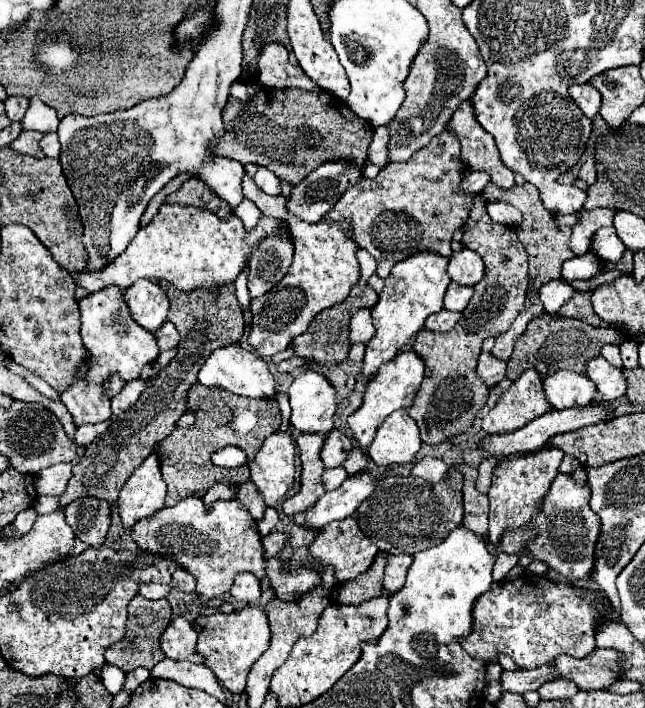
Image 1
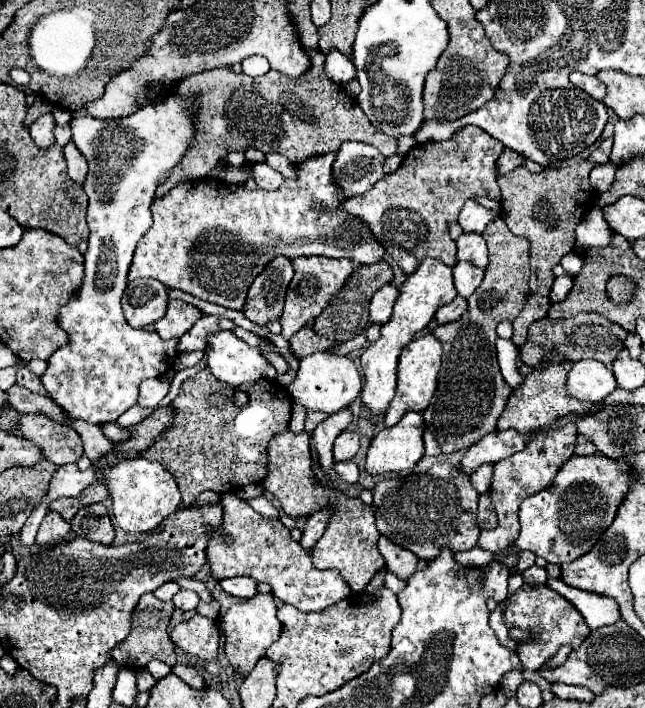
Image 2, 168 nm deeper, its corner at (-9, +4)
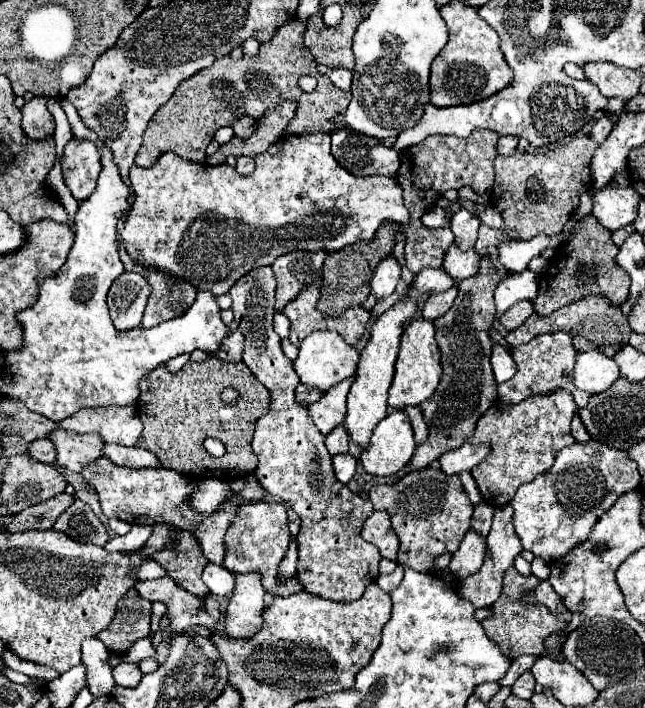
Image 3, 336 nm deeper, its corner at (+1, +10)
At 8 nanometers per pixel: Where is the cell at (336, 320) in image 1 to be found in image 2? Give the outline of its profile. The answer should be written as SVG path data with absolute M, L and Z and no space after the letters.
M380 260L372 266L358 266L352 272L352 278L348 278L348 282L342 286L342 290L336 296L332 296L328 306L314 320L314 330L322 336L328 336L328 338L334 338L334 340L340 340L340 342L350 340L352 334L358 334L366 328L370 298L374 296L376 290L380 290L380 286L384 286L388 282L392 282L392 268L386 260Z

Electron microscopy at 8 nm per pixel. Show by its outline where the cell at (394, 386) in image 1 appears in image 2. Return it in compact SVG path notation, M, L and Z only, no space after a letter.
M424 334L414 338L400 356L400 364L398 364L398 388L396 388L396 396L390 402L390 408L384 414L384 422L386 426L394 426L396 422L400 422L400 418L414 410L414 412L424 412L436 392L436 384L438 384L438 372L440 372L440 364L442 364L442 344L434 338L434 334Z

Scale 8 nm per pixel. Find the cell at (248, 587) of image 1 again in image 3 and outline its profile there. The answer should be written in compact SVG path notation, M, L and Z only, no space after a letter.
M208 564L202 572L202 580L204 584L210 588L210 594L216 594L216 596L226 596L234 590L234 582L236 582L236 576L226 570L224 566L218 566L218 564Z

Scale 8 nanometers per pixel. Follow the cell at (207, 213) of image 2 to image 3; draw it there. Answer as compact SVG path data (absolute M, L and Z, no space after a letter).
M306 134L306 136L284 136L284 138L280 138L264 154L256 156L256 172L250 174L250 176L240 176L228 164L222 164L222 166L190 164L190 162L184 162L182 158L174 156L172 152L168 152L166 156L162 156L162 160L158 160L158 164L154 164L154 168L142 170L138 166L132 166L130 168L130 186L134 190L134 202L132 202L132 210L126 216L124 226L120 230L120 238L126 244L126 252L132 258L132 262L136 266L142 266L142 268L154 268L158 272L178 276L178 278L190 282L196 290L208 290L214 296L228 294L238 278L242 278L244 274L248 274L254 268L270 266L282 254L288 254L288 252L294 252L294 250L306 250L306 252L324 250L328 254L330 252L338 252L340 248L356 244L356 242L362 242L362 240L370 242L374 238L376 228L382 224L382 220L406 222L410 218L408 210L404 208L402 190L400 190L400 186L396 184L394 178L388 178L388 176L366 176L366 178L360 178L360 176L352 176L350 172L346 172L346 170L342 170L338 166L338 162L330 154L330 134Z

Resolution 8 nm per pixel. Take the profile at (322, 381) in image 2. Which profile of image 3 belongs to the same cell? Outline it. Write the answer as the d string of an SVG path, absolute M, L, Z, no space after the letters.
M320 330L320 332L314 332L314 334L306 336L304 342L300 344L298 358L294 360L294 370L296 370L298 378L300 378L300 384L318 388L320 392L326 392L332 386L336 386L342 380L346 380L346 378L356 374L358 358L360 358L358 352L352 346L348 346L338 332Z

